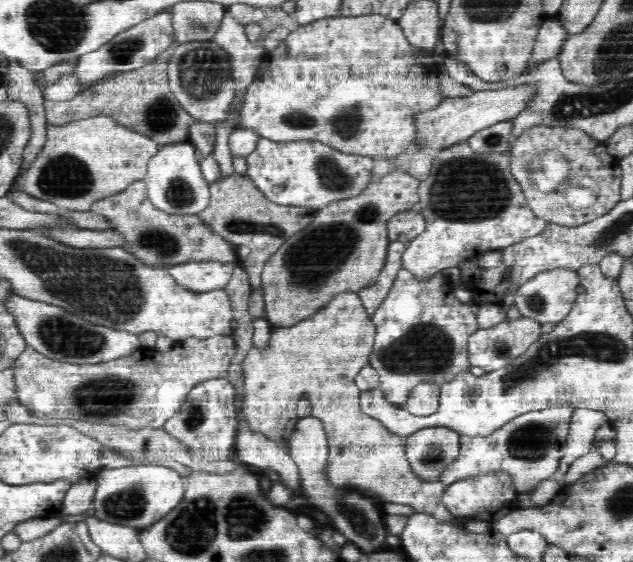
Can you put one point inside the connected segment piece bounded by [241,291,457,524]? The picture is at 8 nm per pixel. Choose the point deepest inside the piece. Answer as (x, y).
(321, 355)

